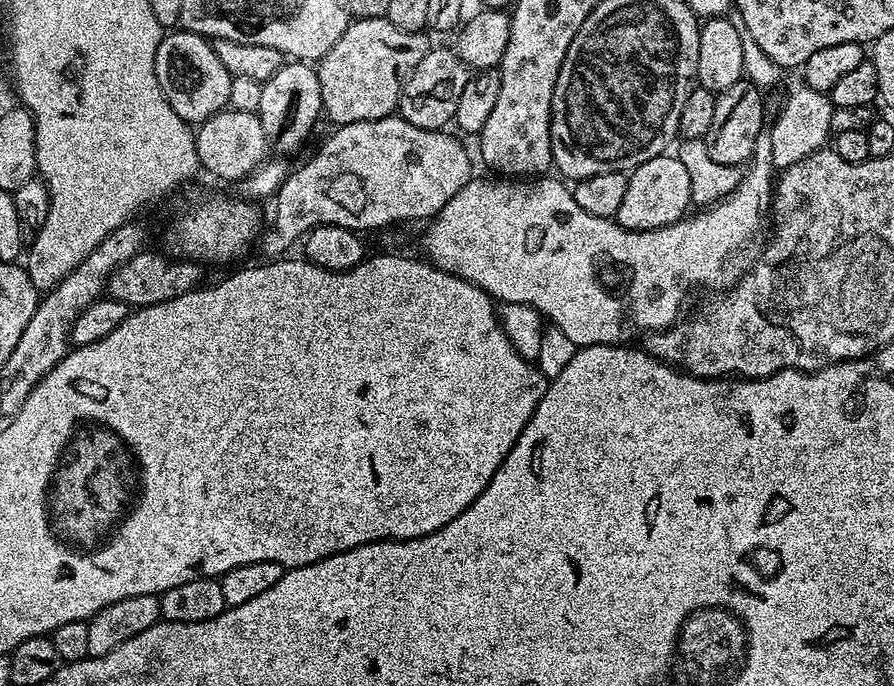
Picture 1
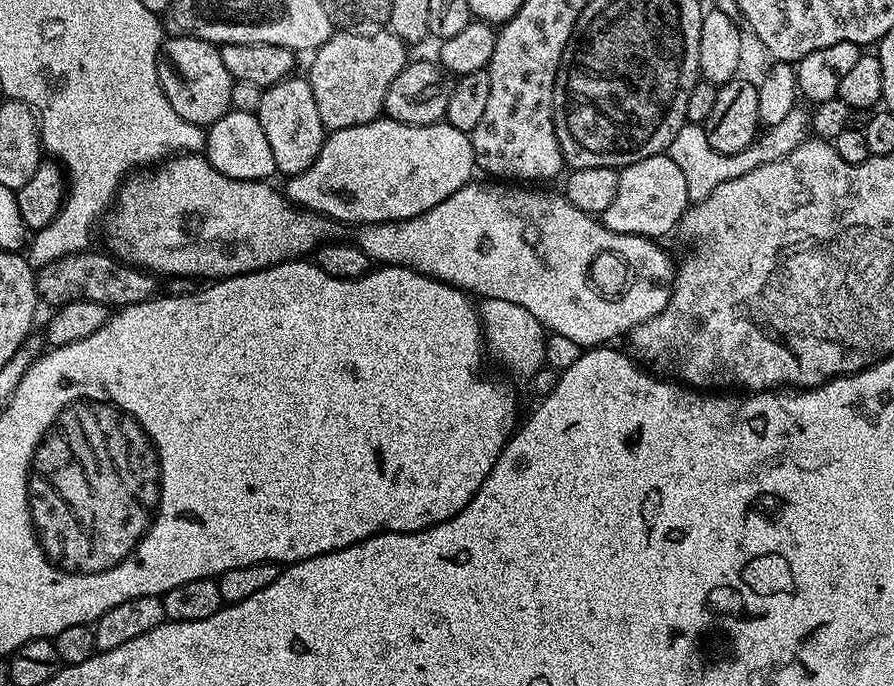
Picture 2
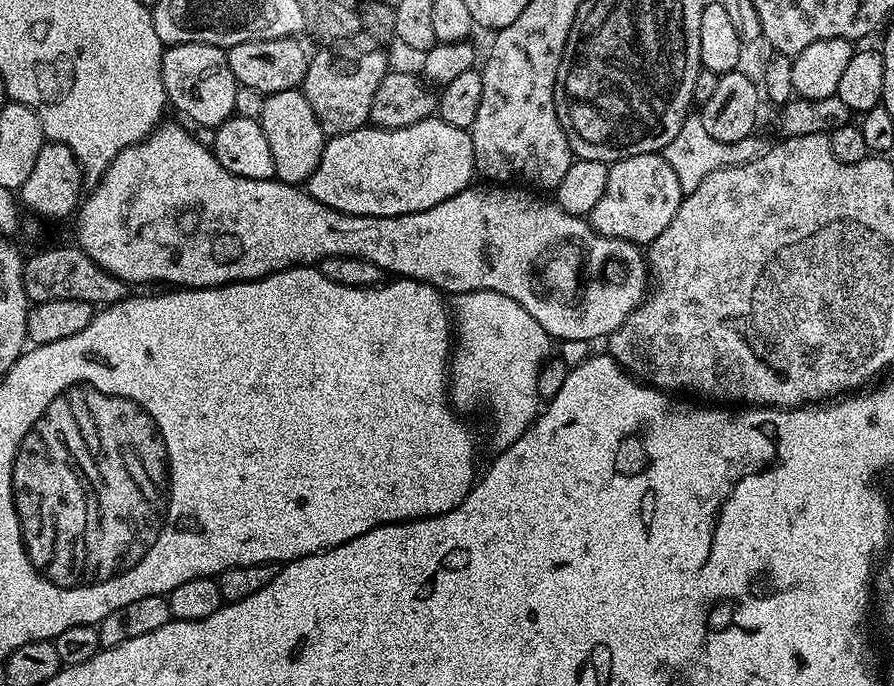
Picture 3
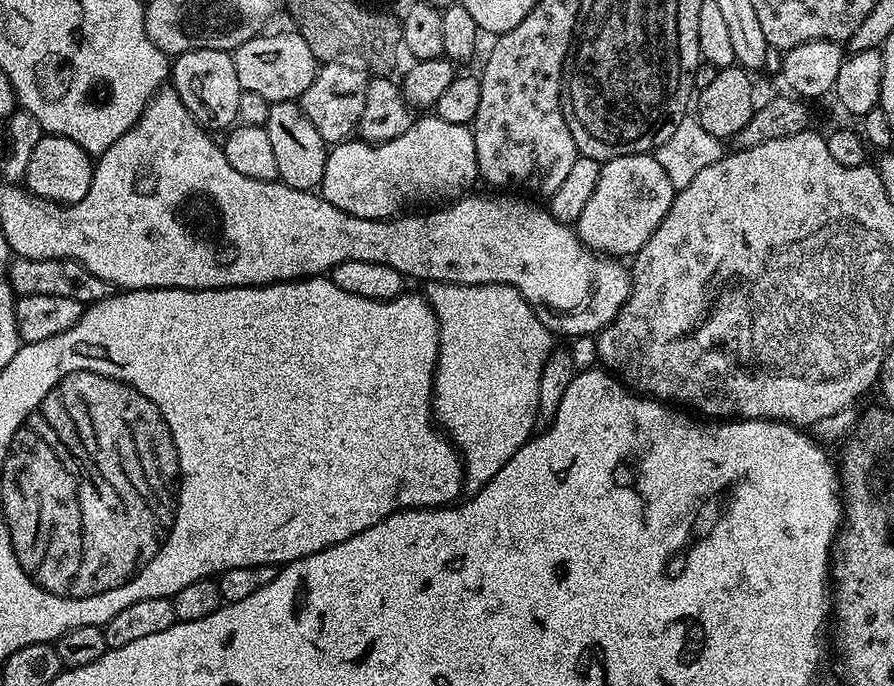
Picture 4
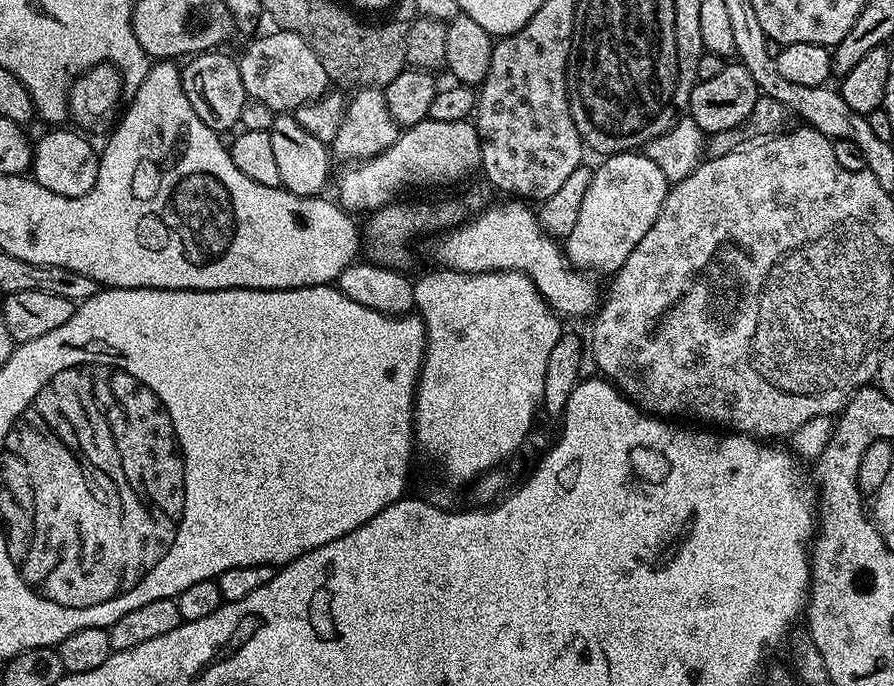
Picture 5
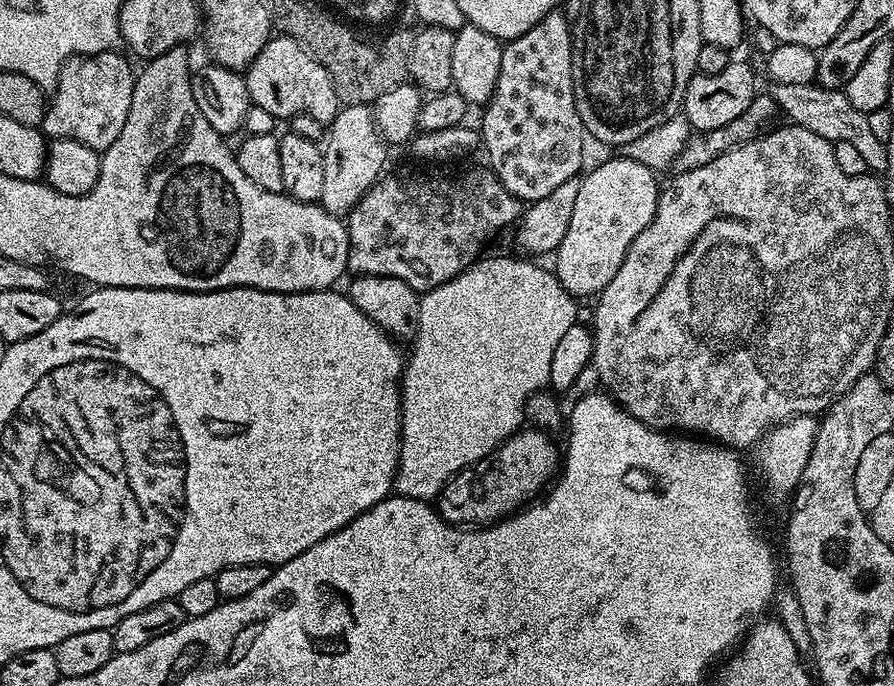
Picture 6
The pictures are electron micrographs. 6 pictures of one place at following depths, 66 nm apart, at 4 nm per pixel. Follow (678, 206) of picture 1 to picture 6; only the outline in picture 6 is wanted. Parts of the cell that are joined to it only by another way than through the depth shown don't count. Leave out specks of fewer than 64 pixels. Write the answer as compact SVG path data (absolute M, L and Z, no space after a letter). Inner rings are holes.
M623 158L607 160L598 170L583 173L570 226L566 226L566 234L554 253L558 282L574 298L595 297L618 274L618 266L622 266L634 238L650 226L656 213L662 191L661 185L656 185L656 176L642 162Z

